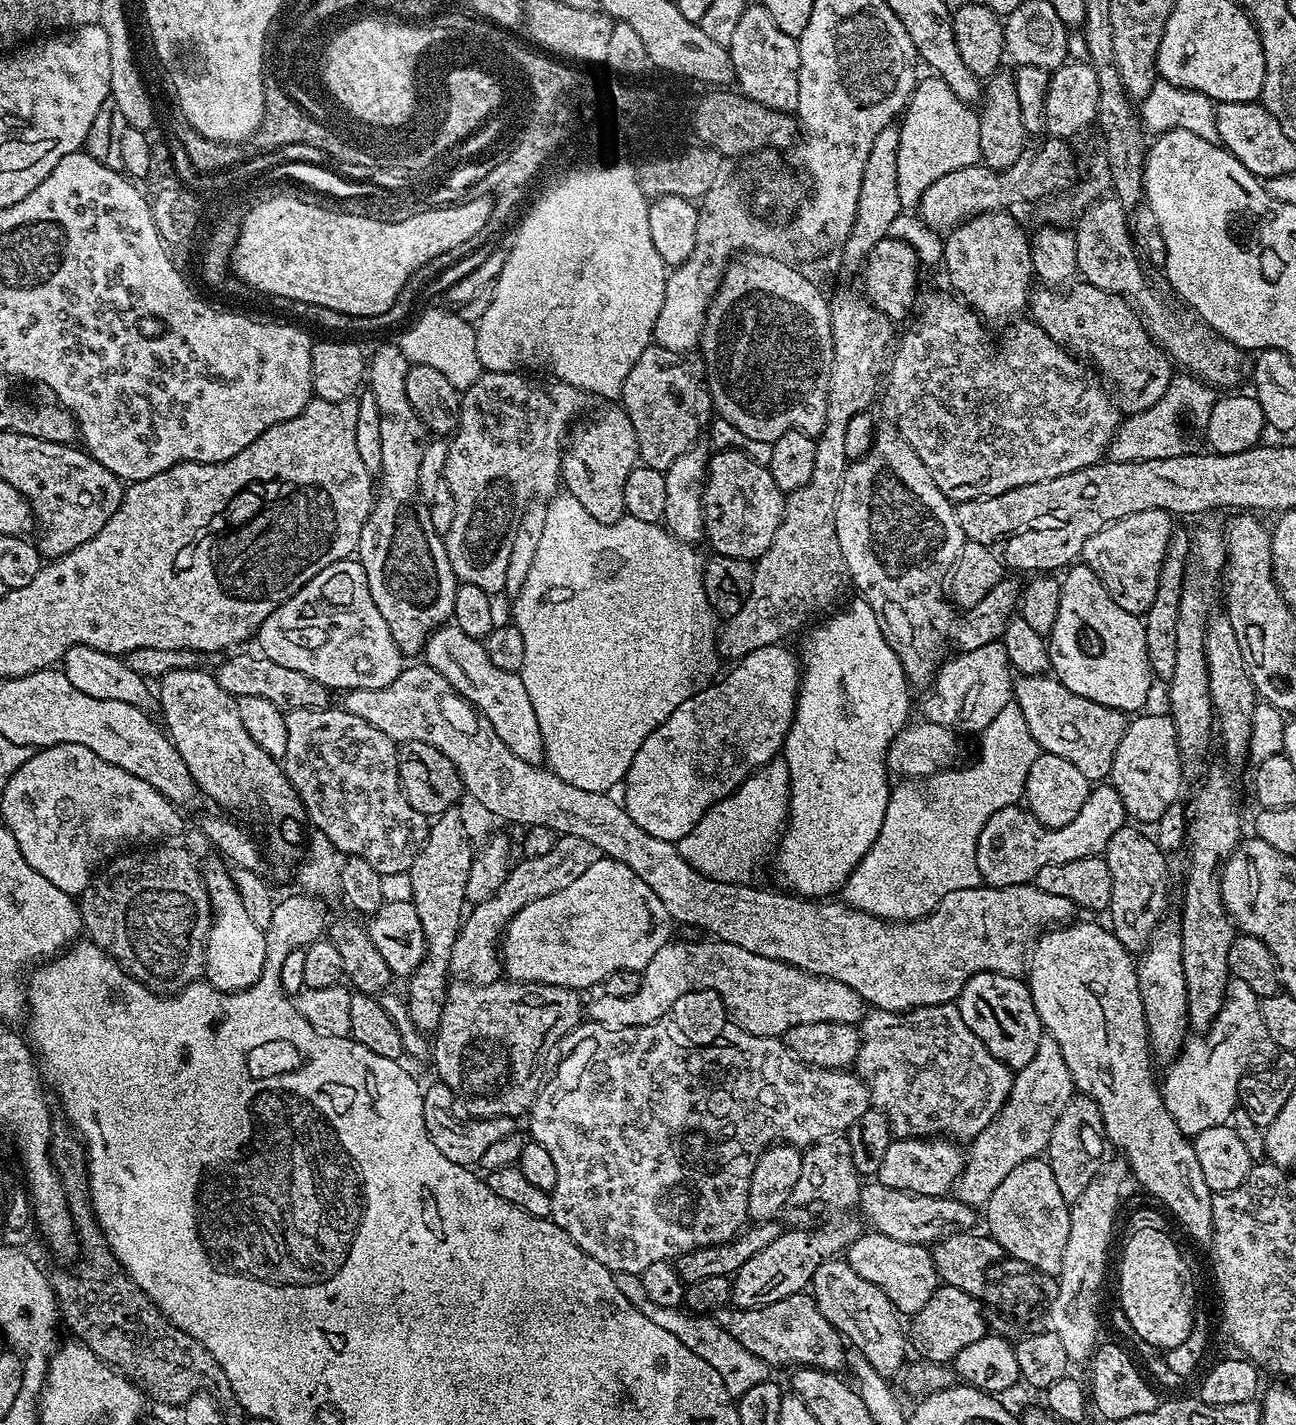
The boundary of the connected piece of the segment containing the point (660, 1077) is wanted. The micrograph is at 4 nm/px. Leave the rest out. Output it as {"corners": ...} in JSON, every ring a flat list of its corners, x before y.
{"corners":[[699,988,682,994,678,1002,661,1020,646,1026,633,1028,607,1028,601,1024,584,1022,574,1033,576,1045,564,1056,564,1061,556,1068,556,1073,540,1085,540,1091,532,1100,532,1107,527,1113,527,1131,532,1131,531,1139,546,1146,546,1151,554,1161,557,1181,554,1182,551,1219,590,1258,606,1266,613,1274,625,1272,639,1276,650,1262,672,1260,683,1252,689,1252,702,1246,724,1244,732,1240,749,1223,748,1191,754,1166,761,1154,779,1142,790,1144,801,1150,829,1136,847,1133,848,1127,862,1114,870,1111,868,1088,855,1071,842,1068,813,1068,802,1062,784,1045,783,1039,774,1036,755,1036,742,1030,731,1019,722,998,714,990]]}

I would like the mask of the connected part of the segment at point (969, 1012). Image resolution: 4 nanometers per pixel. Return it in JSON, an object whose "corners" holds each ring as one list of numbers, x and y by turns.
{"corners":[[979,972,962,986,958,997,962,1022,974,1030,974,1034,1006,1067,1019,1070,1034,1058,1042,1035,1038,1012,1032,1001,1027,983,1021,977,1007,976,997,972]]}

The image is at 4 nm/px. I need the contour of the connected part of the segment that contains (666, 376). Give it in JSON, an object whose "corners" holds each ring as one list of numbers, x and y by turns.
{"corners":[[650,346,634,362,630,374,626,374,626,382,622,386,619,399,622,407,634,426,638,440,639,463,646,468,653,468,665,473,684,451,701,439,700,431,709,427,714,416,712,395,708,389,708,377,704,370,704,357,699,351,675,352,659,346]]}

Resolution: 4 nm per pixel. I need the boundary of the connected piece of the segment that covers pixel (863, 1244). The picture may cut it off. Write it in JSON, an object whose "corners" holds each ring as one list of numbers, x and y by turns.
{"corners":[[864,1230,846,1250,846,1259,850,1270,866,1278,866,1282,874,1282,874,1286,881,1288,886,1298,890,1298,897,1312,908,1318,930,1302,930,1294,934,1294,938,1286,935,1260,923,1244,898,1242,898,1238,886,1238,881,1232]]}

